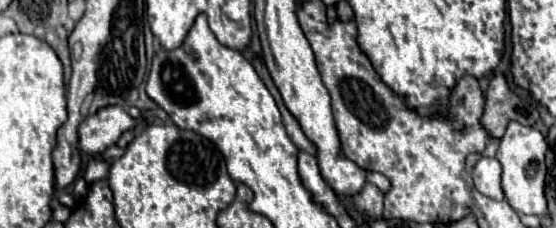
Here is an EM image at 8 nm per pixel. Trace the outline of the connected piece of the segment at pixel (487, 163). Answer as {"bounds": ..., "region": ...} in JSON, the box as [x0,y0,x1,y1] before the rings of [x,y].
{"bounds":[473,157,503,201],"region":[[[483,157],[475,169],[473,169],[473,181],[475,189],[495,201],[503,201],[503,189],[501,189],[501,165],[497,159]]]}

